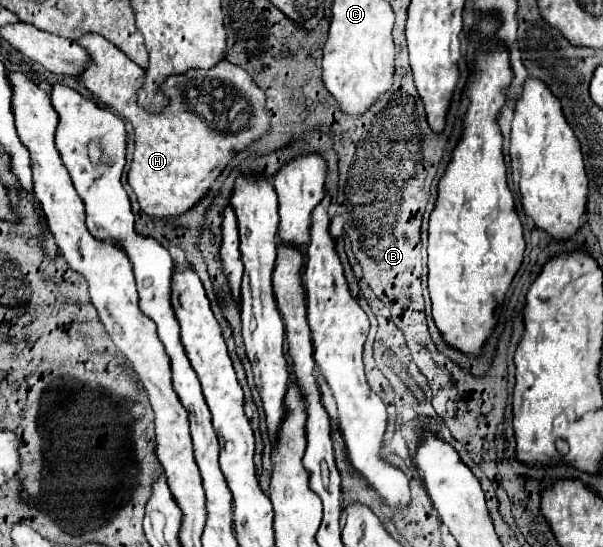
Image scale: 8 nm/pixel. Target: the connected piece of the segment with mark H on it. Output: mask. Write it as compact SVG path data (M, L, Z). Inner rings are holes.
M99 34L83 36L77 42L85 46L93 58L93 66L79 76L83 86L99 96L105 106L115 108L117 114L127 118L127 122L131 122L135 128L135 154L127 182L133 188L141 210L149 216L181 216L197 206L201 198L205 198L217 176L231 162L231 158L243 152L253 140L259 140L263 134L269 132L271 118L265 110L265 92L253 82L253 78L245 70L241 70L241 66L233 66L225 60L219 62L213 70L189 70L189 74L167 78L161 86L161 92L169 96L171 104L165 108L163 114L157 114L137 104L141 88L141 68L135 62L131 62L121 50L117 50L109 40L101 38Z

